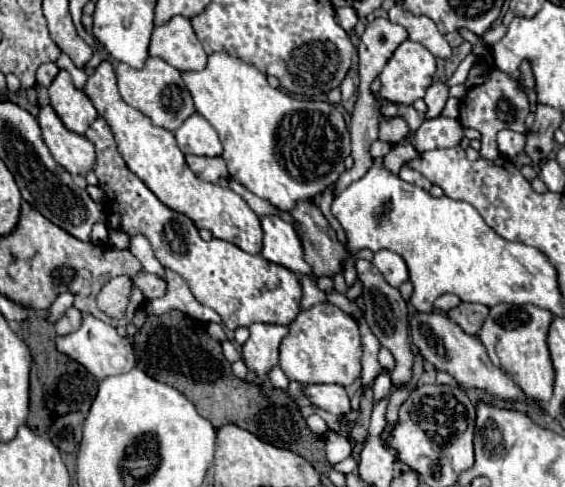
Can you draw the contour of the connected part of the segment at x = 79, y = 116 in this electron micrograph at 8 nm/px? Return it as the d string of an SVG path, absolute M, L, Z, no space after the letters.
M60 70L52 80L48 96L62 124L76 134L84 134L88 126L98 118L98 112L92 106L90 98L72 84L72 78L66 70Z

